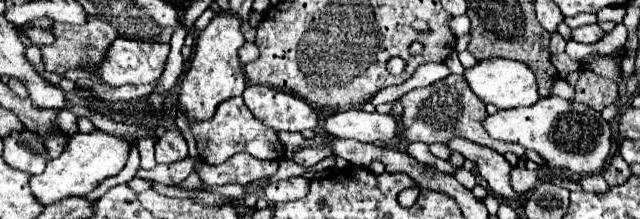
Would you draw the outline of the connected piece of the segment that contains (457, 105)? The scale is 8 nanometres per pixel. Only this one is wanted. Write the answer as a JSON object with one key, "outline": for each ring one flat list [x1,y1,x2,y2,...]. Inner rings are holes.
{"outline":[[451,73,449,77,429,85,429,87,413,89,411,93,405,95,405,141,407,143,423,141,423,143,449,145,449,141,455,139,455,135,459,135,459,137,479,143,483,147,491,147,499,153,511,151,517,157,521,157,525,153,525,149,515,143,503,143,503,141,491,139,483,127,483,117,487,117,485,103,473,95,473,91,469,89,463,75]]}

